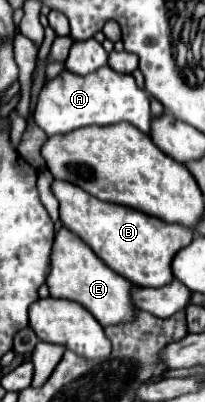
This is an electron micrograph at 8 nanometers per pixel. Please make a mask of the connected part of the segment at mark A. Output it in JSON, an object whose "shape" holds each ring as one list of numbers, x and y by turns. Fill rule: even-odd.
{"shape":[[104,66,98,72,88,76,76,76,62,70,54,80,50,80,36,104,34,112,36,124,46,132,46,136,66,134,84,126,108,126,116,122,130,122,142,132,150,132,152,114,150,114,150,94,136,84,130,74,118,74,112,68]]}

